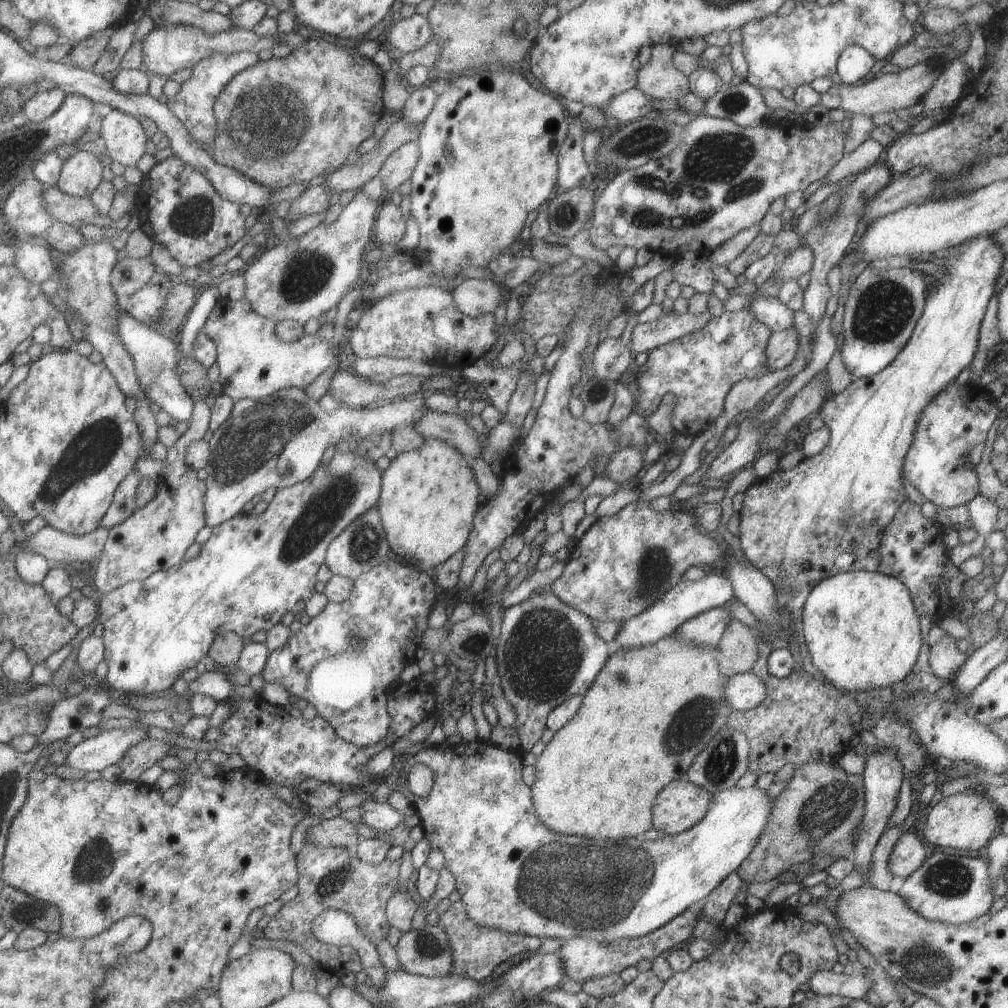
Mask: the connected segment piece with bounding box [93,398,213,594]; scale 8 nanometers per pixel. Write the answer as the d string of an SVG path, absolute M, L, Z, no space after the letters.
M197 398L190 425L179 442L168 449L161 476L166 482L158 486L155 498L136 511L125 521L110 529L108 541L96 565L96 587L107 594L116 591L131 581L142 581L156 572L175 567L185 559L187 548L195 542L197 532L205 528L205 495L208 489L205 480L197 476L196 470L187 464L187 447L199 439L211 435L212 406Z

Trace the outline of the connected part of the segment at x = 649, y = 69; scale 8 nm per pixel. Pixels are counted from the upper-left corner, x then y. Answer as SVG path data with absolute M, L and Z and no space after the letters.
M675 44L653 45L648 62L636 70L634 88L649 98L659 98L662 103L677 102L689 93L687 76L672 63L675 50Z

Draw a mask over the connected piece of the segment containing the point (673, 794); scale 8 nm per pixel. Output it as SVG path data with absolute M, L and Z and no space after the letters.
M686 778L669 782L653 801L652 827L665 835L686 831L705 816L713 795Z

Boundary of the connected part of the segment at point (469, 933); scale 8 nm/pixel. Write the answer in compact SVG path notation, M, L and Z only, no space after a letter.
M463 901L453 903L448 910L440 914L440 924L448 932L454 957L451 974L467 977L477 982L487 982L487 978L493 974L493 970L509 960L509 956L523 956L526 952L536 952L541 946L541 937L516 935L506 933L499 929L482 927L477 924L467 912Z

